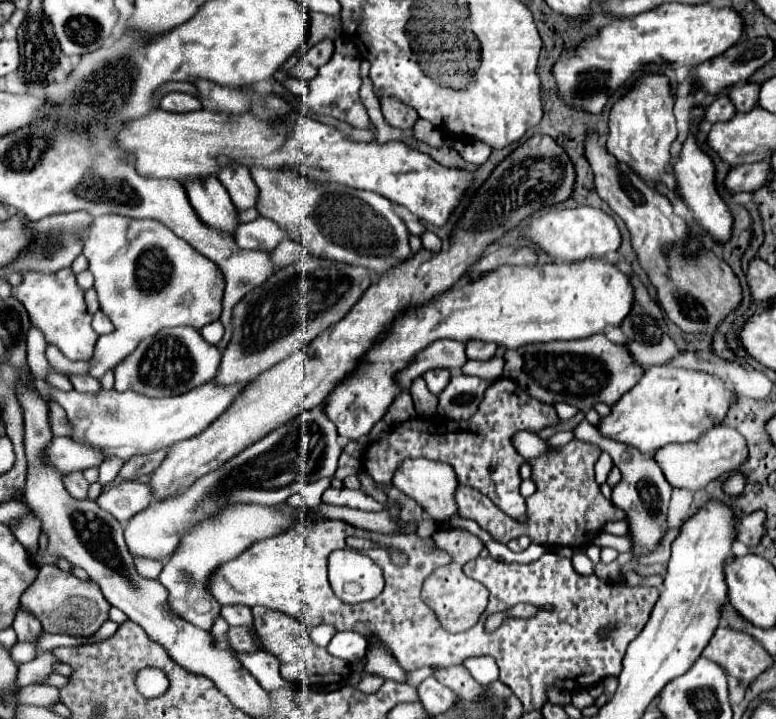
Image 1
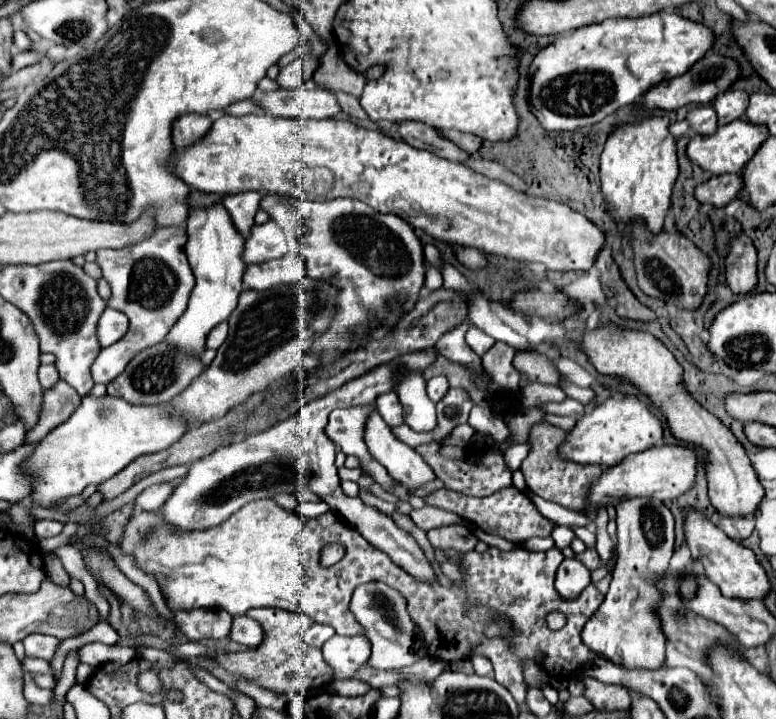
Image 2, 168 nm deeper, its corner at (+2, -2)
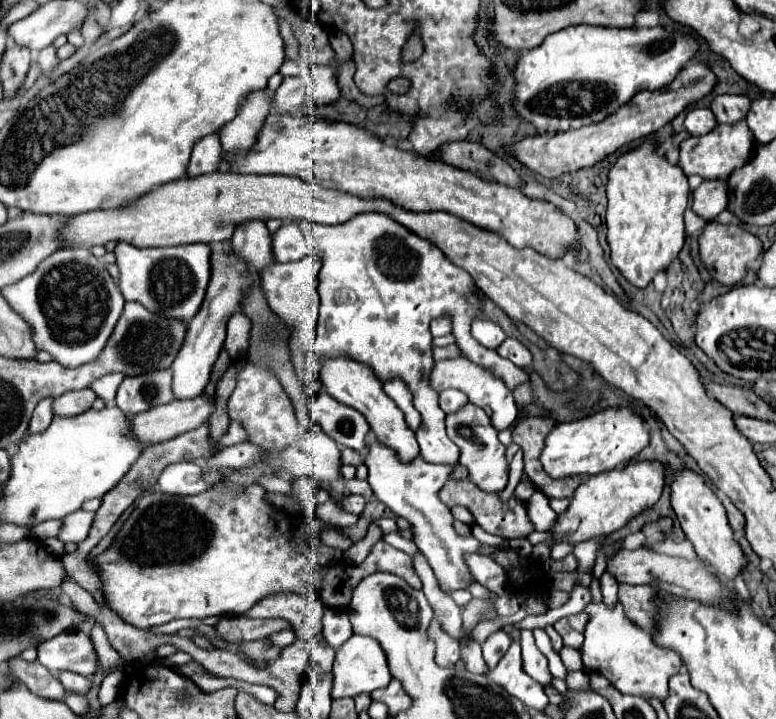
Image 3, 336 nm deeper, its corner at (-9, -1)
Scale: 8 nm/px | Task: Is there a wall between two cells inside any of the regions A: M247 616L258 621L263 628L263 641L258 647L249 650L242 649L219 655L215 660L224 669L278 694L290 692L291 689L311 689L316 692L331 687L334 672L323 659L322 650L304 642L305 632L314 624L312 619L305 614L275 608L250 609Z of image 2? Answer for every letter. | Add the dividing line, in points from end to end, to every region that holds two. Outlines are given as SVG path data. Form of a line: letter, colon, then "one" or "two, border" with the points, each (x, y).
A: one

